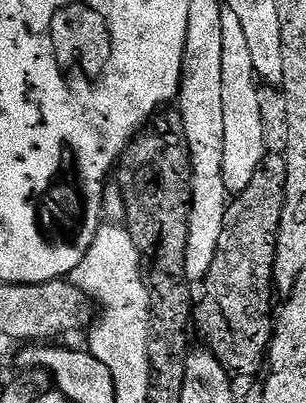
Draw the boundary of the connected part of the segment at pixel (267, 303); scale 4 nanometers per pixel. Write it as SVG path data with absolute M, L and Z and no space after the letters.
M282 154L264 155L249 189L228 202L221 241L217 241L217 257L209 269L201 290L207 296L198 300L193 323L197 335L204 339L206 350L221 361L232 376L255 375L264 370L271 350L273 334L273 269L275 246L285 205L287 161Z

